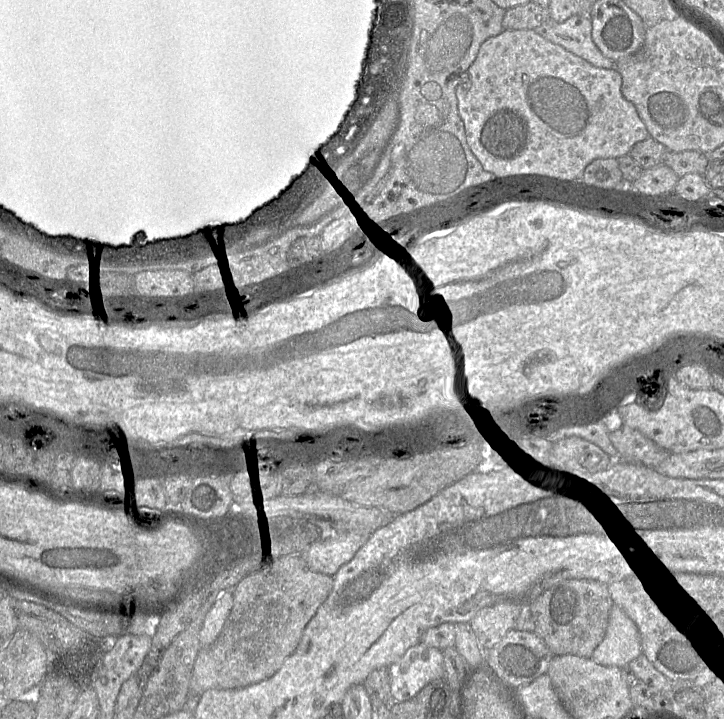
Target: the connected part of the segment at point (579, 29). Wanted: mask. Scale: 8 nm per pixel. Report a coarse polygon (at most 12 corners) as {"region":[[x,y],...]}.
{"region":[[588,15],[534,30],[595,67],[615,68],[593,42]]}

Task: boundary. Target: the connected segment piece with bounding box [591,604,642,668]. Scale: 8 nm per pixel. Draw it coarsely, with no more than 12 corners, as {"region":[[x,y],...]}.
{"region":[[613,605],[591,658],[627,666],[642,654],[636,624]]}

